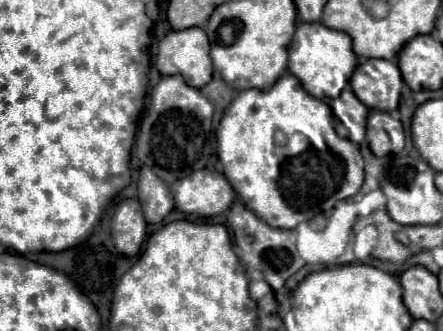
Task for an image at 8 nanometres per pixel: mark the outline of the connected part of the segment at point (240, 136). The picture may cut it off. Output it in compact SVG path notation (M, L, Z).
M286 73L282 75L274 87L268 91L246 89L240 91L238 97L226 109L220 127L216 131L218 139L218 157L224 161L224 175L228 177L234 191L240 195L242 203L254 211L262 221L280 229L294 229L300 221L310 221L314 215L322 211L322 203L336 197L338 201L350 199L358 193L364 181L364 161L358 151L358 145L350 139L342 139L334 131L334 115L332 109L308 95L300 81Z

